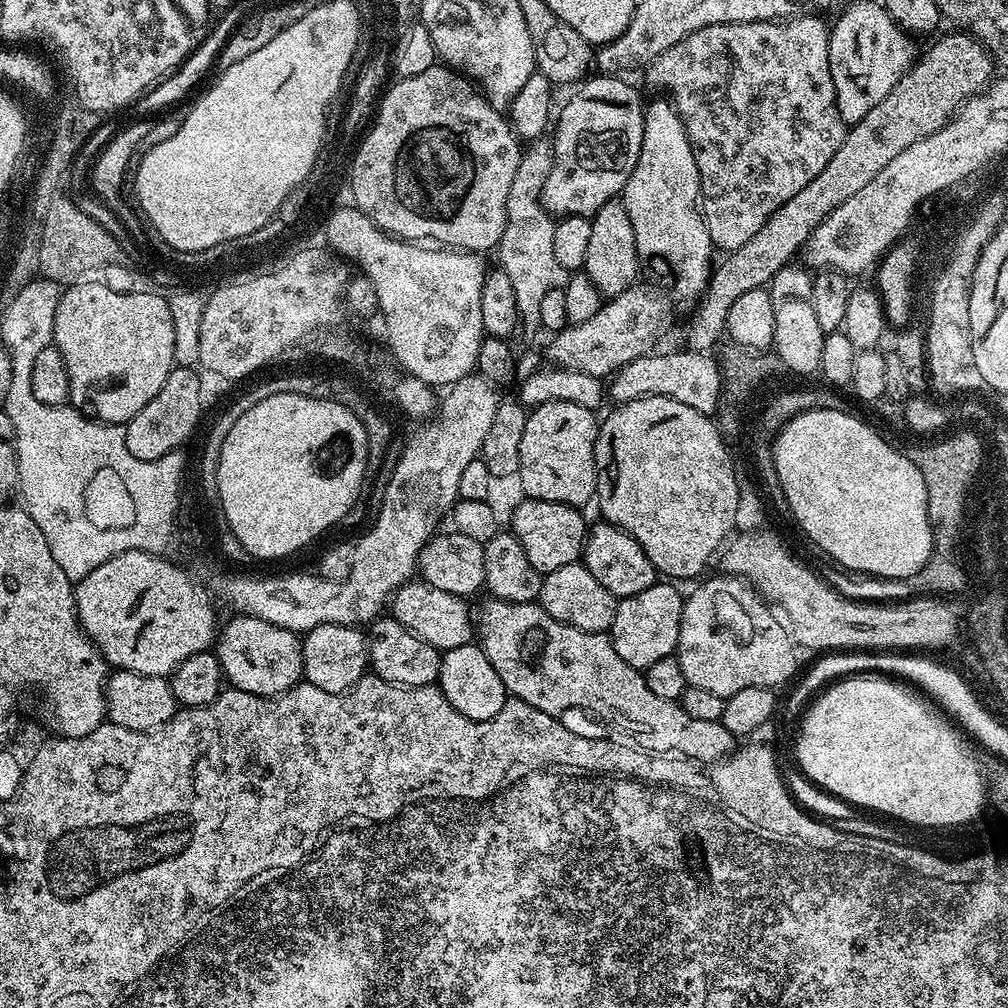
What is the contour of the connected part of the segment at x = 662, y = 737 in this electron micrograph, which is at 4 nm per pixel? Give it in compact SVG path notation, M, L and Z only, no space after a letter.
M488 598L480 612L478 608L478 643L486 658L490 658L494 670L498 670L498 678L502 678L509 697L526 702L546 714L560 718L568 707L585 708L624 732L623 739L643 751L679 754L693 762L723 761L737 747L737 737L732 736L719 720L702 722L702 718L690 718L677 701L658 698L658 694L648 688L644 672L618 658L618 650L614 650L611 639L605 633L583 632L574 626L566 626L558 622L558 618L550 618L539 603L507 604L504 600Z

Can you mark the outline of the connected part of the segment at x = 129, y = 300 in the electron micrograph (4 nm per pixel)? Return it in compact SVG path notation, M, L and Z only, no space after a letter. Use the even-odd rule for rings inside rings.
M74 284L60 294L58 310L54 314L54 346L66 362L70 374L71 407L105 424L127 424L166 382L172 372L174 358L174 321L170 319L170 306L159 291L154 294L134 294L110 290L97 284Z

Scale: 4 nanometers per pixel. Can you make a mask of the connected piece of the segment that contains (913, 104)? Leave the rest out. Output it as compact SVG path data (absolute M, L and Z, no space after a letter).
M952 30L949 36L934 41L929 46L928 53L925 56L923 53L917 59L911 70L894 86L894 90L890 90L890 94L886 94L886 98L882 98L882 102L878 102L878 106L874 106L870 114L863 116L857 124L851 125L845 131L842 146L838 146L838 150L834 150L834 158L830 158L830 162L822 166L822 174L818 174L814 182L806 182L806 186L802 186L802 190L798 190L798 194L794 194L790 202L778 206L778 210L774 210L774 214L770 214L770 218L762 222L762 230L758 230L758 234L754 234L750 242L740 246L738 250L727 253L723 257L725 260L721 264L719 261L713 267L708 277L708 287L704 289L704 295L695 309L697 312L689 320L688 329L684 332L684 340L688 343L685 344L687 351L711 353L712 347L719 342L720 335L722 337L725 335L730 306L734 306L734 302L738 302L738 298L742 298L742 294L746 294L747 291L769 285L774 274L787 267L795 252L807 245L816 227L831 212L838 210L838 206L842 206L846 198L858 194L862 186L870 183L881 170L886 170L886 166L890 166L890 162L894 162L894 158L898 158L902 150L907 150L910 146L914 146L914 142L922 142L922 138L942 130L942 126L959 112L970 97L978 95L988 87L994 76L992 68L994 69L994 61L990 53L985 50L979 40L975 40L966 32Z

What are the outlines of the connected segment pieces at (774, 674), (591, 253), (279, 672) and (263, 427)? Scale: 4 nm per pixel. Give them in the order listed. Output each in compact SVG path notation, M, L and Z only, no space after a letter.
M731 574L719 575L713 580L706 581L701 588L694 589L690 594L687 593L684 601L682 622L678 630L678 646L674 655L682 666L685 685L698 690L710 690L710 694L727 698L738 694L738 690L775 689L776 684L784 684L788 679L791 681L797 675L798 648L789 629L783 623L780 625L776 621L777 613L770 607L769 601L765 600L747 580Z
M620 198L606 202L606 206L602 206L590 219L592 221L590 242L586 249L586 262L582 272L590 278L590 282L594 282L601 297L611 298L633 287L637 283L636 275L642 272L642 265L638 258L638 246L634 242L634 222L630 222L630 214L626 214L626 206Z
M243 614L233 615L228 626L221 629L214 645L218 662L229 685L255 696L281 696L304 680L302 640L282 626L274 626L262 618Z
M275 394L250 406L227 434L218 459L218 508L224 511L226 528L238 537L252 558L276 560L306 547L327 528L339 525L361 499L360 487L369 472L368 431L353 409L333 399Z

